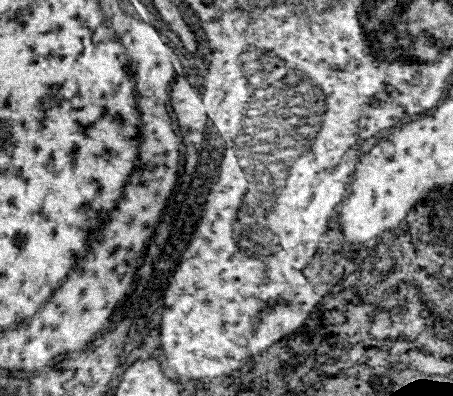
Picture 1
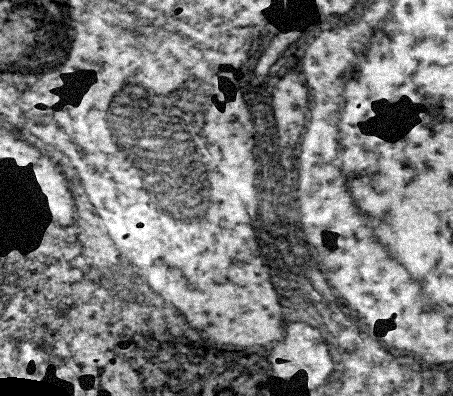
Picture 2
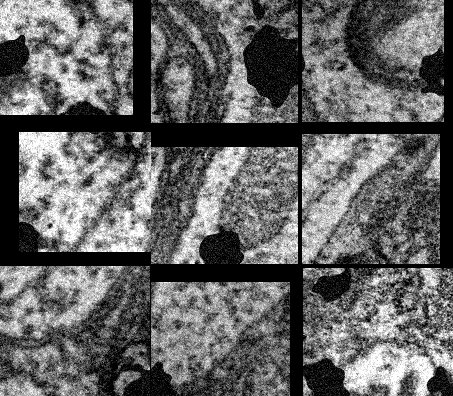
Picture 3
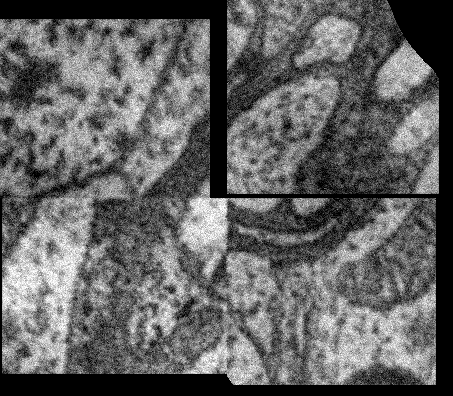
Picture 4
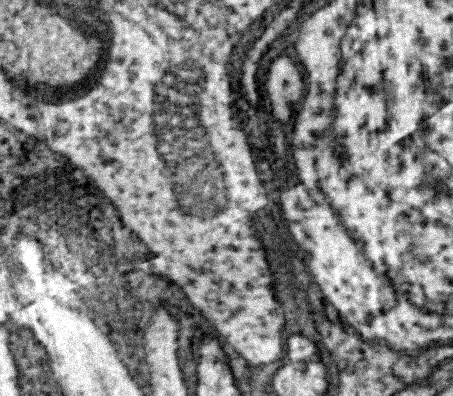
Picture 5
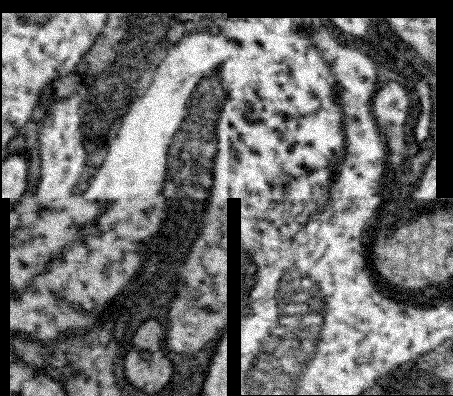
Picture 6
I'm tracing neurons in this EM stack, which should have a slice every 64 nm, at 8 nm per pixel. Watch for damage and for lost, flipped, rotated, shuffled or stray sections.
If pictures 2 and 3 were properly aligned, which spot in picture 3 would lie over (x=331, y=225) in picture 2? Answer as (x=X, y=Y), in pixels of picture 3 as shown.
(x=144, y=196)

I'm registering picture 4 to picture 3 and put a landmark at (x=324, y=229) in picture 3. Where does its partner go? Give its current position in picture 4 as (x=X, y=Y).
(x=76, y=262)

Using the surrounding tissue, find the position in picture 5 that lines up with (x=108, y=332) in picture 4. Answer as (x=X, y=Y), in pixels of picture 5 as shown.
(x=58, y=206)

